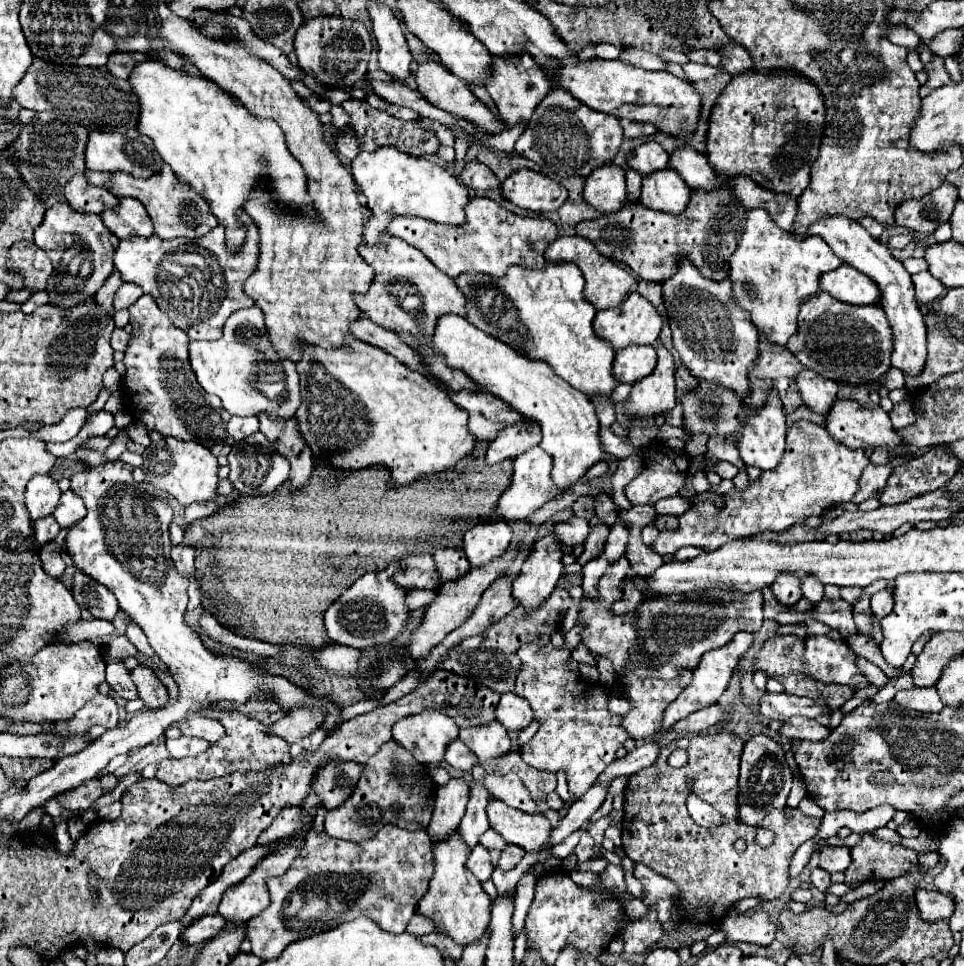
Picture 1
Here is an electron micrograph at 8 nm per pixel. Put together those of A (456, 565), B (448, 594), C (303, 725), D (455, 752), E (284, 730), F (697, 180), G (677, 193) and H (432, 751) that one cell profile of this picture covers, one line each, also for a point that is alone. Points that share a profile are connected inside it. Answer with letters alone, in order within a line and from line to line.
A
B
C E
D
F
G
H

